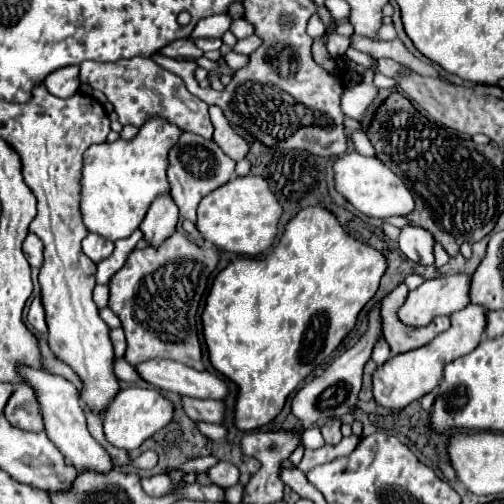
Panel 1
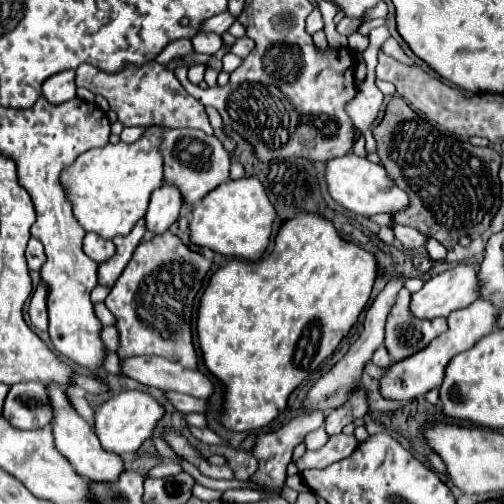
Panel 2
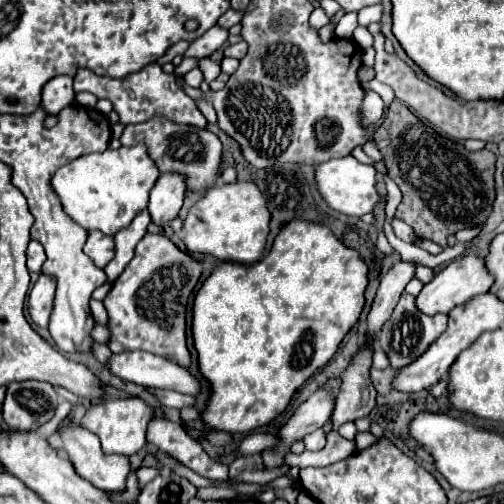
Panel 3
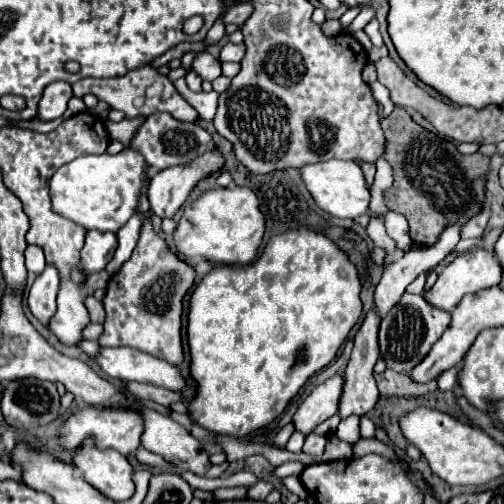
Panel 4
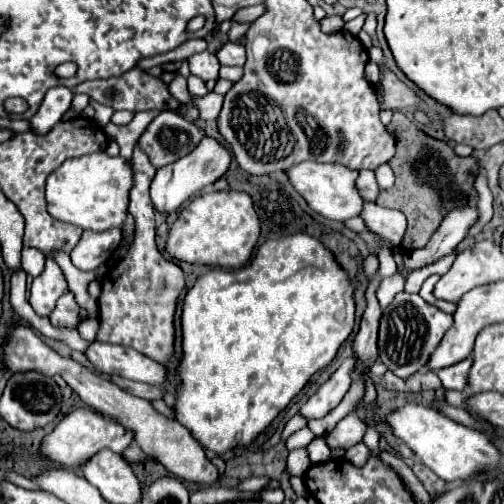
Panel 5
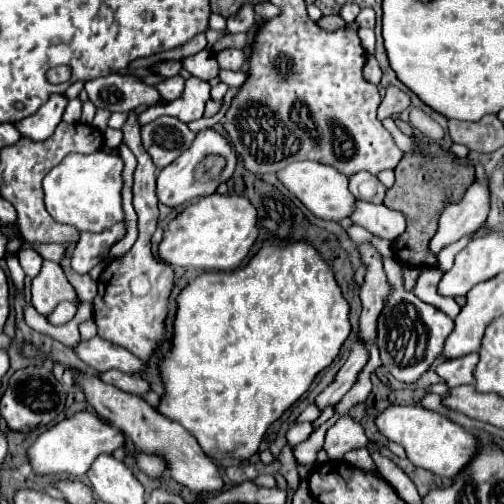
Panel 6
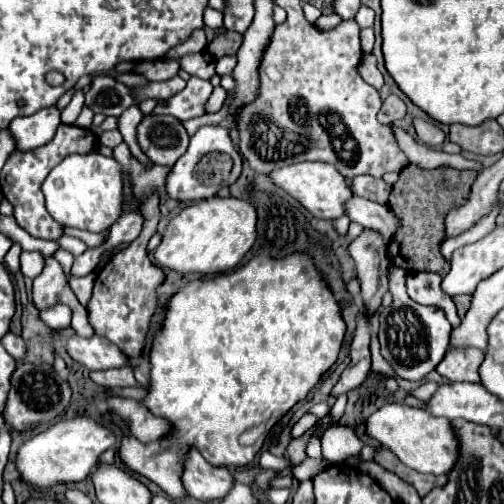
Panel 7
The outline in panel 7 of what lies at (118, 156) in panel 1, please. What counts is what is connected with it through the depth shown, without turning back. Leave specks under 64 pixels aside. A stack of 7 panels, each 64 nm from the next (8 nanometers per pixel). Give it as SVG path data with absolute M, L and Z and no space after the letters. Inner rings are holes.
M98 152L66 156L42 184L46 208L62 226L74 226L88 232L108 230L122 214L122 170L114 158Z

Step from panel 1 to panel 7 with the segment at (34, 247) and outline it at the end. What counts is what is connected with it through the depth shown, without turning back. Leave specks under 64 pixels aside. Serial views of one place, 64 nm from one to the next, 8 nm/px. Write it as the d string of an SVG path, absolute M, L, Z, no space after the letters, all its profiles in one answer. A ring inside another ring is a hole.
M22 250L20 254L20 270L24 276L28 278L36 278L42 270L44 270L44 256L40 252L28 252L28 250Z

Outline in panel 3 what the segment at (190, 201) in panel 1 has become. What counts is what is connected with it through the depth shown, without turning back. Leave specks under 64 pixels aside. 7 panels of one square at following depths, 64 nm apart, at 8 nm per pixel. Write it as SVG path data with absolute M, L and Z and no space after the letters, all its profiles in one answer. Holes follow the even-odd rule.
M156 116L156 120L146 120L142 124L130 124L124 128L124 134L120 136L120 142L124 146L136 146L136 144L146 144L148 156L156 162L160 172L182 172L188 178L188 188L190 190L206 190L210 188L218 178L220 178L220 154L222 154L222 144L216 134L210 130L186 126L186 124L176 124L170 122L168 118Z

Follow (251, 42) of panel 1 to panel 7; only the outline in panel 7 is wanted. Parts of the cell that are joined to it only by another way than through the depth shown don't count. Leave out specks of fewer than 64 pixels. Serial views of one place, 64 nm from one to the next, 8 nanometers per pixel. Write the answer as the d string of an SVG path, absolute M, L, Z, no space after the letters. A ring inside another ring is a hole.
M226 56L226 58L220 58L216 60L216 74L218 76L224 76L224 74L230 74L236 66L236 56Z

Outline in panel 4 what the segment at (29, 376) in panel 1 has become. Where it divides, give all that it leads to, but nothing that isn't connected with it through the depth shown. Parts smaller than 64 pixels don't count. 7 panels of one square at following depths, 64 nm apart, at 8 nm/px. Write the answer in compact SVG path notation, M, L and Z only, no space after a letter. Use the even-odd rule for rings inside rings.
M86 442L80 452L74 452L72 460L80 474L86 478L86 482L98 488L106 498L122 502L134 496L134 470L126 456L110 448L98 450Z

